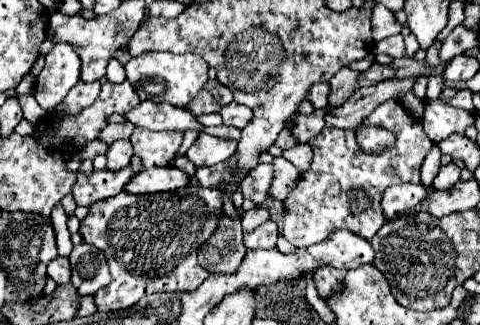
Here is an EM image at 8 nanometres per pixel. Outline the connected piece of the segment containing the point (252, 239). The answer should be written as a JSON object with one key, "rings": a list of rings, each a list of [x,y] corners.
{"rings":[[[268,220],[264,222],[260,228],[256,228],[254,232],[244,236],[244,244],[246,248],[276,248],[276,240],[278,240],[278,226],[276,222]]]}

